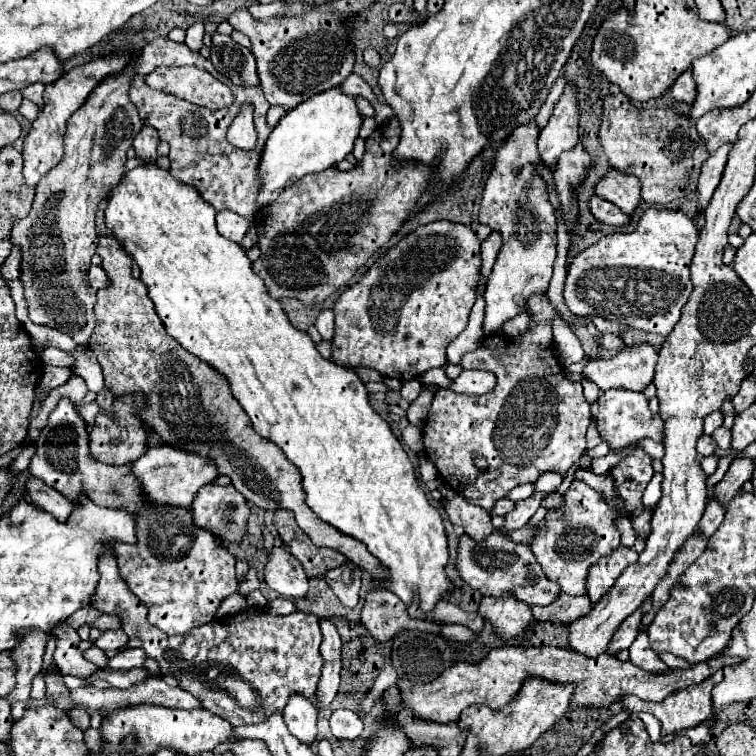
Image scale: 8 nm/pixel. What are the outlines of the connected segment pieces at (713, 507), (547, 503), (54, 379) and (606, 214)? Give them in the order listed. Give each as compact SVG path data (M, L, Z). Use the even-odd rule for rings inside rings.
M712 499L712 501L706 505L706 511L704 511L704 515L702 515L702 519L700 519L700 525L698 525L700 537L708 541L710 535L714 535L714 531L716 531L718 525L722 523L722 519L724 519L724 507L722 507L718 501Z
M554 491L554 493L548 493L548 495L542 499L542 505L544 505L548 511L556 511L558 507L562 507L562 499L564 499L564 495L560 495L558 491Z
M48 365L42 373L38 389L40 391L52 391L52 389L60 387L62 383L66 383L70 379L70 375L72 375L72 371L68 367L50 367Z
M592 195L588 205L590 205L592 215L594 215L598 221L602 221L602 223L616 225L616 227L628 223L628 215L626 215L626 213L622 213L616 205L610 205L608 201L604 201L604 199L598 197L598 195Z

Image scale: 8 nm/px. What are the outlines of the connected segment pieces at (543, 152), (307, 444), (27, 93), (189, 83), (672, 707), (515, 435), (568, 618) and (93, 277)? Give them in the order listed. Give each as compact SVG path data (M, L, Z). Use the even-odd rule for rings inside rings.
M570 87L564 89L564 95L556 103L552 117L548 125L542 129L538 135L538 153L542 163L546 167L554 167L558 163L558 157L574 149L578 143L578 105L576 105L576 95Z
M144 163L124 173L120 183L110 189L104 211L106 227L140 267L140 281L148 287L168 335L230 381L232 393L246 409L256 433L274 441L300 469L308 507L338 531L360 539L390 569L384 583L388 591L396 593L404 603L412 603L414 595L418 595L422 611L434 609L442 593L450 589L444 573L448 539L442 517L420 489L404 447L390 425L370 407L366 387L358 375L324 359L308 333L292 327L282 305L270 299L262 279L254 275L240 243L228 241L216 231L214 217L214 207L202 201L194 187L174 179L168 169L156 163Z
M34 83L32 87L22 89L22 95L24 95L26 99L34 101L38 107L42 107L42 105L44 105L44 103L42 103L42 93L44 93L44 89L46 89L46 85L44 85L44 83Z
M158 67L146 77L146 83L208 109L226 109L234 103L230 87L198 67Z
M716 671L714 675L710 675L710 679L704 679L702 683L696 683L694 687L688 687L688 689L682 689L682 691L674 691L668 695L668 699L664 699L662 703L650 703L650 701L642 701L638 697L624 697L620 699L618 703L622 705L624 711L646 711L646 713L652 713L660 723L662 723L662 735L668 735L668 733L676 733L676 731L682 731L682 729L688 729L688 727L694 727L694 725L700 725L704 721L710 721L714 719L712 715L712 699L710 699L710 691L716 683L722 681L722 671Z
M534 295L528 301L530 317L534 321L532 329L522 337L508 335L488 335L484 343L462 357L462 369L484 369L496 375L496 387L486 395L460 395L452 389L438 389L432 407L428 411L428 421L424 427L424 451L428 459L436 465L442 479L458 491L464 499L490 511L494 503L520 483L534 483L542 473L568 473L574 463L586 451L586 429L590 423L590 405L582 395L582 383L574 383L566 377L564 367L556 359L552 325L550 319L558 315L550 305L546 295ZM474 455L482 455L488 461L486 471L474 467Z
M560 593L554 603L546 607L530 607L534 619L538 621L562 621L562 623L572 623L578 617L586 615L592 609L592 603L588 597L572 597Z
M92 265L92 267L90 267L90 285L92 285L94 289L100 289L100 287L106 285L106 281L108 281L108 277L106 277L104 269L98 267L98 265Z

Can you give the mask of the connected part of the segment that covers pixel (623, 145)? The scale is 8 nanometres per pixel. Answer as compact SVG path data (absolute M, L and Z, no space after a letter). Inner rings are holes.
M624 93L604 97L598 141L614 169L640 179L642 199L650 205L666 205L692 195L700 167L708 159L694 121L670 109L638 109Z

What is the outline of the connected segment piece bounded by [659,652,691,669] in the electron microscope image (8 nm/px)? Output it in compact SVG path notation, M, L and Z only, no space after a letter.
M659 653L660 658L666 665L668 665L670 668L678 668L678 669L686 669L691 666L690 663L688 663L686 660L676 657L675 655L672 655L671 653Z

